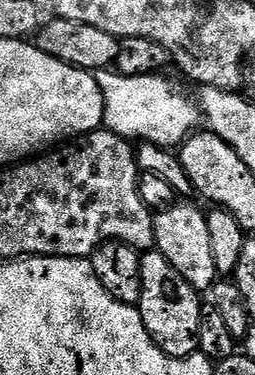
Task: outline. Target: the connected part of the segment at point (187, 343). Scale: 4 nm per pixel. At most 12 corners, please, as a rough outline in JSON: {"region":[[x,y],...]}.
{"region":[[156,249],[139,310],[171,359],[199,351],[202,296]]}

